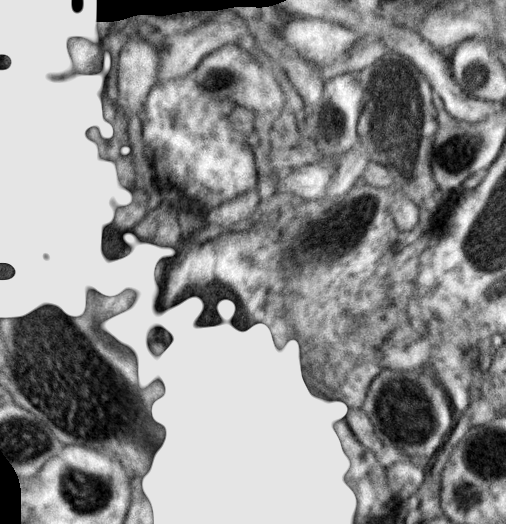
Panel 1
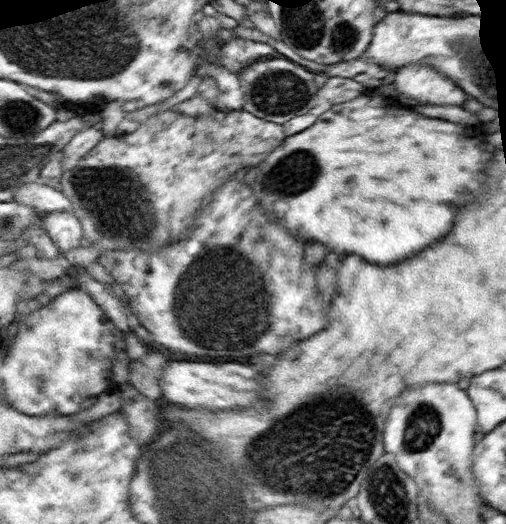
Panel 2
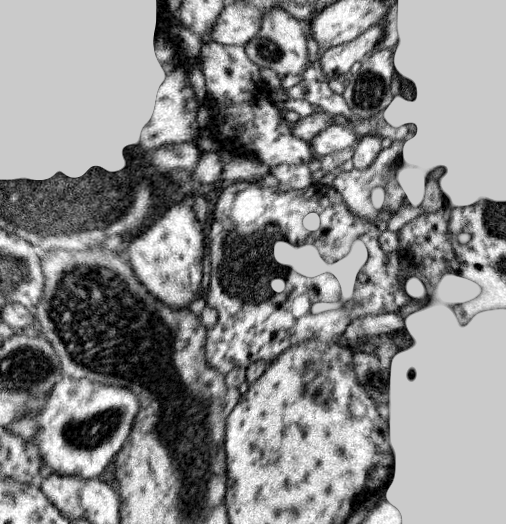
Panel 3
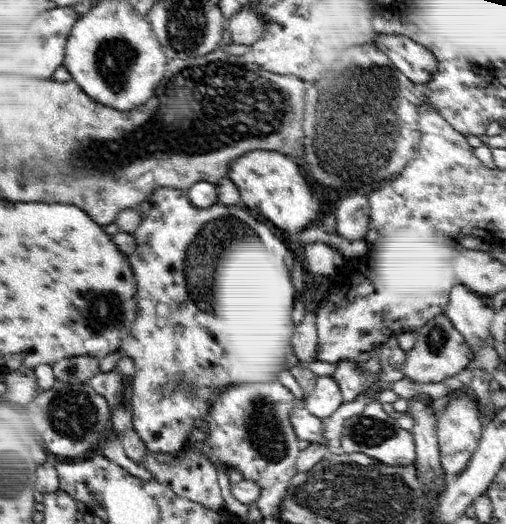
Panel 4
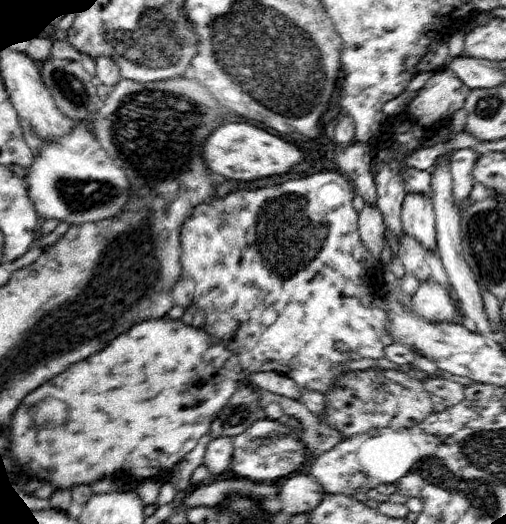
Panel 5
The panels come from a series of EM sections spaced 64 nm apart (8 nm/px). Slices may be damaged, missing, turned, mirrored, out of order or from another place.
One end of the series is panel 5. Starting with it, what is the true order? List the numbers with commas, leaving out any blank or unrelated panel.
5, 3, 4, 1, 2

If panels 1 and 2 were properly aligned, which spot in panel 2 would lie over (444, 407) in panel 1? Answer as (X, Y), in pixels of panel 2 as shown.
(270, 64)

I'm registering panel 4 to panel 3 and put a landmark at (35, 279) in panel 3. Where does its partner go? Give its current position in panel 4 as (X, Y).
(274, 69)

